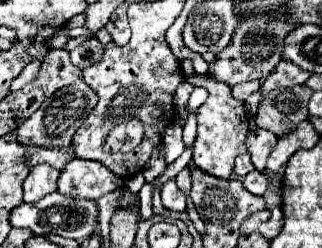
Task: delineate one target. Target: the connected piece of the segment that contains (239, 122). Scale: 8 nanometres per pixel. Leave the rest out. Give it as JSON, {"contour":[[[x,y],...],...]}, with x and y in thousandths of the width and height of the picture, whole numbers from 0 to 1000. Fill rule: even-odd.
{"contour":[[[584,302],[578,327],[602,351],[634,351],[646,367],[646,399],[609,440],[615,472],[615,544],[596,601],[596,649],[634,698],[652,698],[683,722],[714,722],[727,681],[727,641],[745,617],[764,617],[764,544],[770,544],[770,472],[758,448],[758,415],[714,383],[714,351],[665,327],[646,302]]]}

